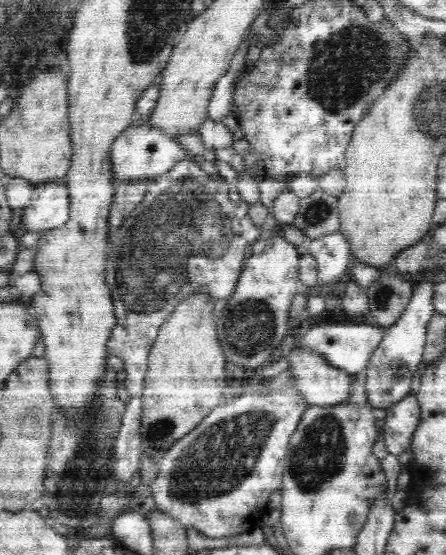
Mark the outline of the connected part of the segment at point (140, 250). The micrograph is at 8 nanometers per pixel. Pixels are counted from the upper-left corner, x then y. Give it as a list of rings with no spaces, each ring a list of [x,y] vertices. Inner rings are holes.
[[[182,160],[165,174],[147,181],[144,200],[131,212],[114,233],[104,250],[106,255],[105,282],[114,301],[116,324],[107,340],[107,352],[124,361],[127,374],[125,386],[130,391],[130,402],[125,405],[120,428],[115,439],[115,478],[119,482],[130,482],[139,469],[141,440],[139,430],[143,416],[143,380],[148,370],[148,357],[160,326],[168,320],[179,305],[190,294],[196,294],[202,286],[211,294],[212,305],[223,305],[234,292],[242,268],[246,262],[246,248],[263,237],[261,230],[249,217],[249,205],[240,197],[236,184],[217,180],[206,174],[194,162]]]

